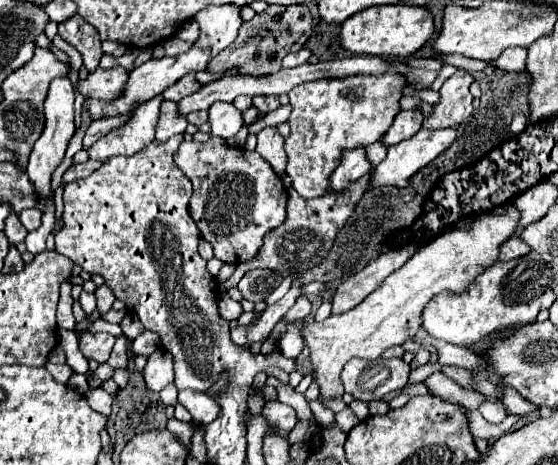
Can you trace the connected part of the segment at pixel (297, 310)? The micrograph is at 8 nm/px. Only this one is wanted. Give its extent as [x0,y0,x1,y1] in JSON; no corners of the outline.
[283,297,311,323]

